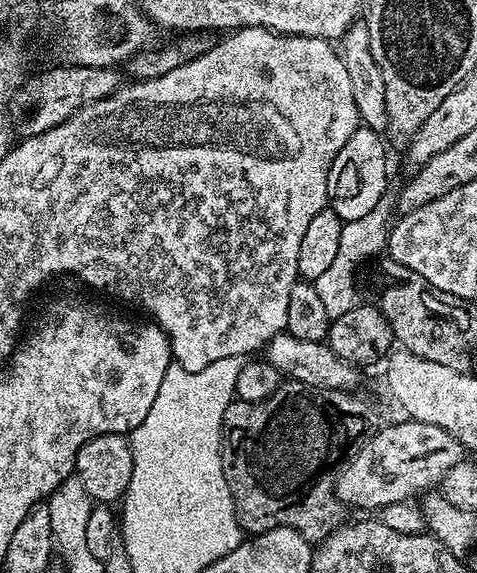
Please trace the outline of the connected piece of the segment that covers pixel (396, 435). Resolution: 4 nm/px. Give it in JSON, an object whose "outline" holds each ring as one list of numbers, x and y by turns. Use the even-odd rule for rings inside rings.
{"outline":[[411,418,401,421,401,424,392,424,381,432,373,431,358,450,358,454,350,458,350,462,336,479,336,498,341,504,349,509,388,508,391,504,400,504,403,500,410,499,415,492,424,494,435,489,443,481,444,475,461,460,461,446,453,436,446,434,446,430]]}

